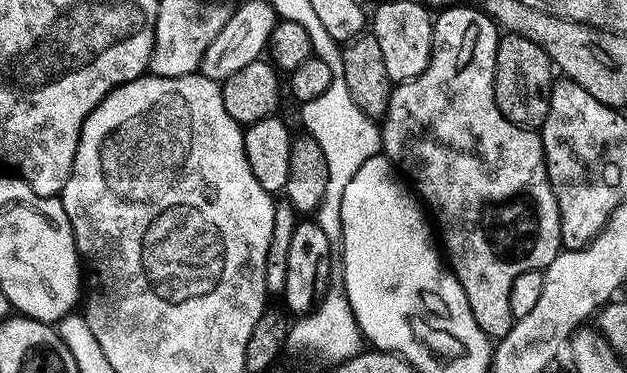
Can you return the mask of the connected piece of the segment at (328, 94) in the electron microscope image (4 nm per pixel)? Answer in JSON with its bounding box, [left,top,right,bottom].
[299,26,383,193]

